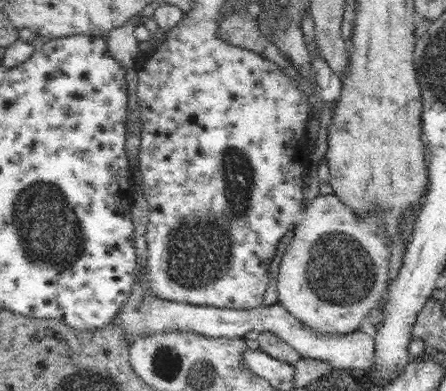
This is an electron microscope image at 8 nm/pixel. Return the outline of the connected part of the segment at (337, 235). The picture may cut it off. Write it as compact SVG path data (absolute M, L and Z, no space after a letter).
M333 192L319 194L309 206L303 208L299 222L295 224L295 234L291 244L283 256L279 266L279 304L287 308L293 318L299 318L305 326L321 332L321 334L353 334L357 332L367 318L371 318L373 308L381 300L381 292L389 282L389 258L391 248L387 240L387 232L383 230L381 218L377 214L357 216L349 210L347 204L341 202Z

